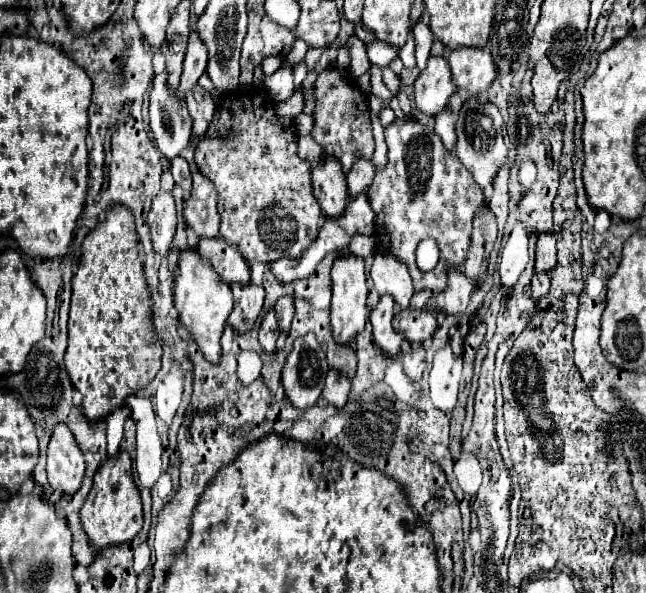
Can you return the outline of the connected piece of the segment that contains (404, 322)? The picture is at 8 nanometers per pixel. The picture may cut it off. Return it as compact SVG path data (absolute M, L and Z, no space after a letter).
M406 308L395 314L392 323L393 327L398 328L410 342L426 342L438 328L436 316L438 312Z

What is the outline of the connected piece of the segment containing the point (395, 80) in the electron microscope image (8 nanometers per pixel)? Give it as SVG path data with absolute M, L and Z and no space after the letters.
M389 66L382 69L383 81L388 87L388 89L396 95L399 91L399 87L401 86L400 78L397 74L395 74Z

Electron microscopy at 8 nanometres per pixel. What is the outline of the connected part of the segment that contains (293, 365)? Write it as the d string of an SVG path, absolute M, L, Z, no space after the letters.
M312 332L294 340L292 350L282 368L282 384L294 408L310 408L318 402L324 376L328 372L326 352Z

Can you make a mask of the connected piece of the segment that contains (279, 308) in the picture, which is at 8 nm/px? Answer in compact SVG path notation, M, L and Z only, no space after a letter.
M288 294L286 296L280 296L274 308L276 308L280 330L290 332L290 322L292 322L292 316L294 316L294 298L288 296Z

